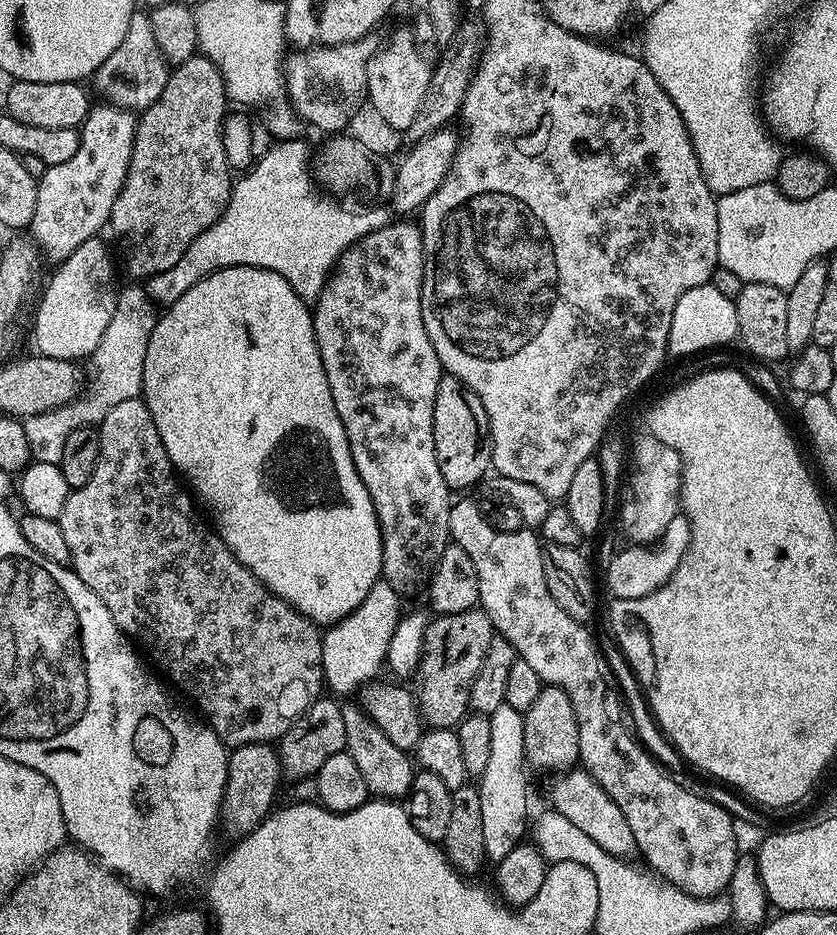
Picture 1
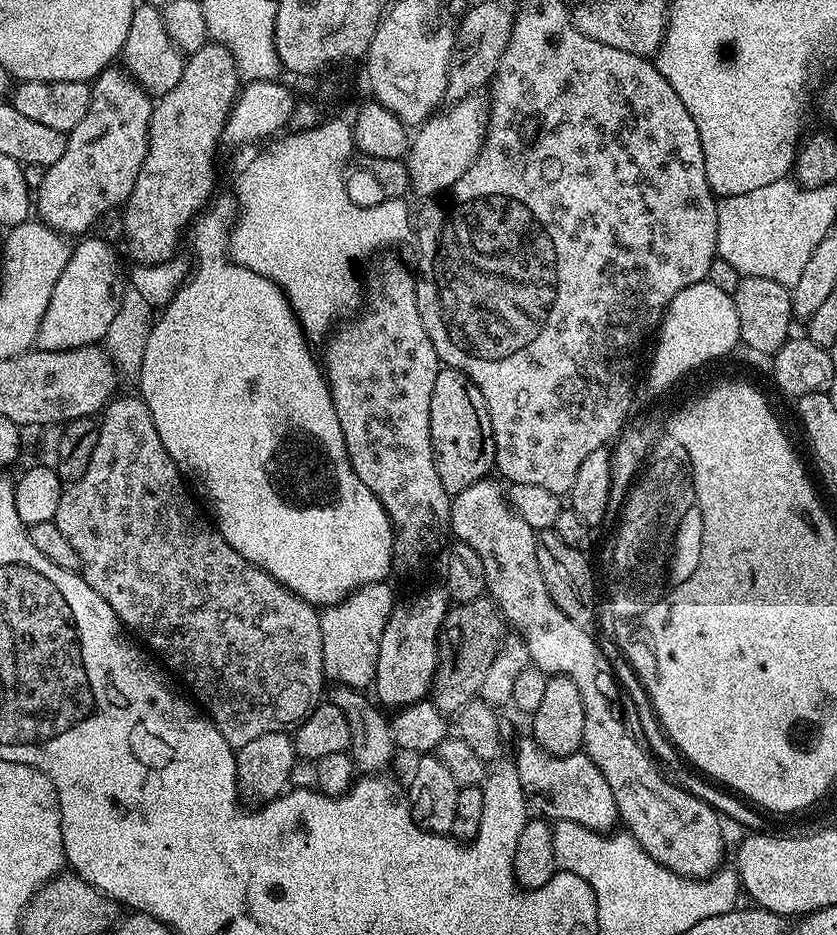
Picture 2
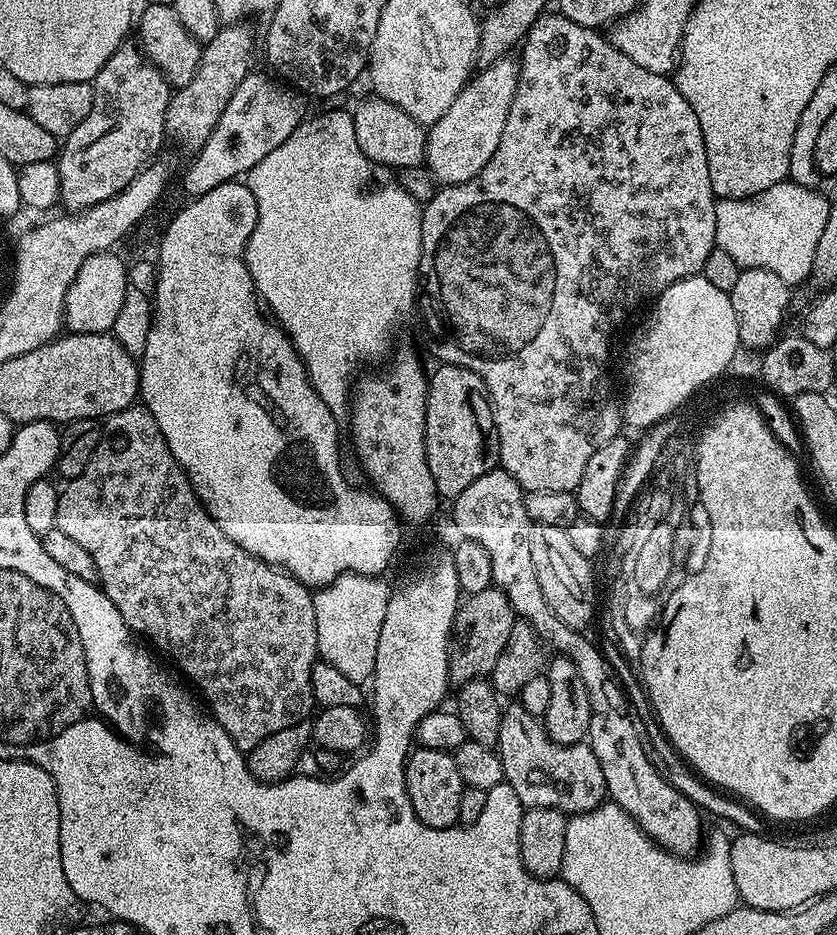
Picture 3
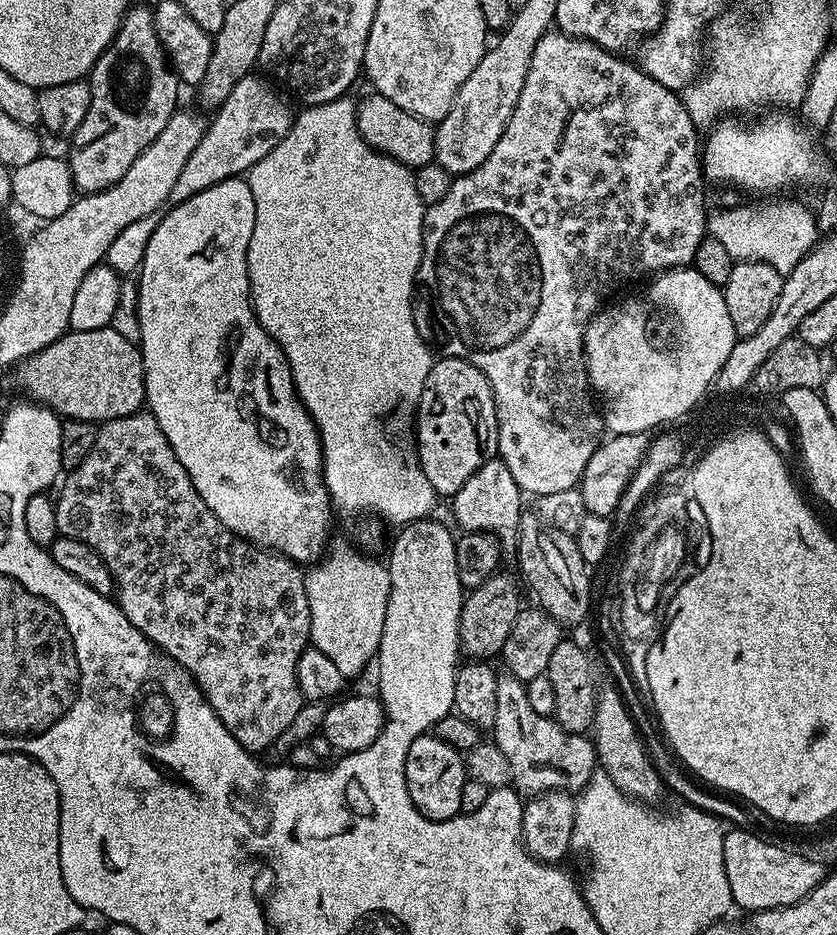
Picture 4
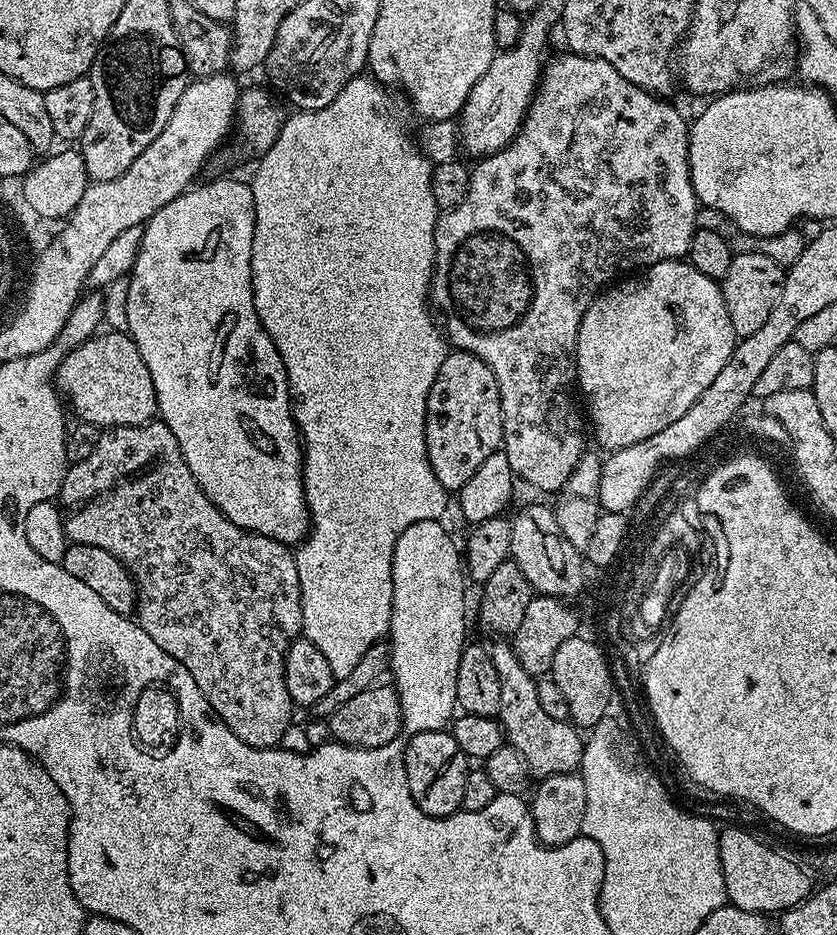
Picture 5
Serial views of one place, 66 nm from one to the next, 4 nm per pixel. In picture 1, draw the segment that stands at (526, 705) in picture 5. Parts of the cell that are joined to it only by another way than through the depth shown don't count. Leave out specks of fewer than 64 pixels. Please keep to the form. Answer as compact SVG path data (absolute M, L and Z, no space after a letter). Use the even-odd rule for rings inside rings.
M577 766L563 774L557 775L552 784L551 811L562 814L569 822L574 822L578 830L583 830L593 842L598 842L606 854L614 854L621 858L632 858L638 849L634 842L634 830L630 830L630 822L626 822L626 814L618 810L618 802L594 782L590 773Z

